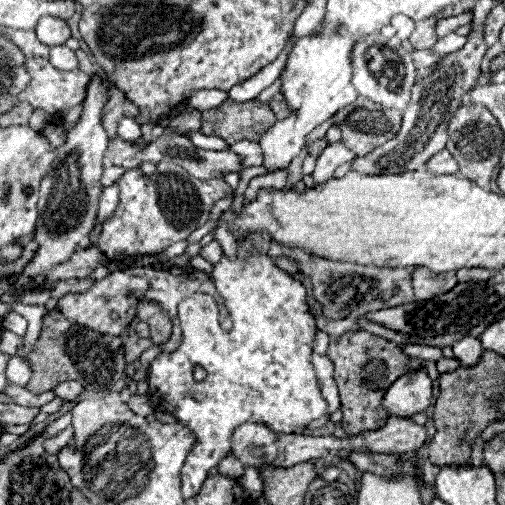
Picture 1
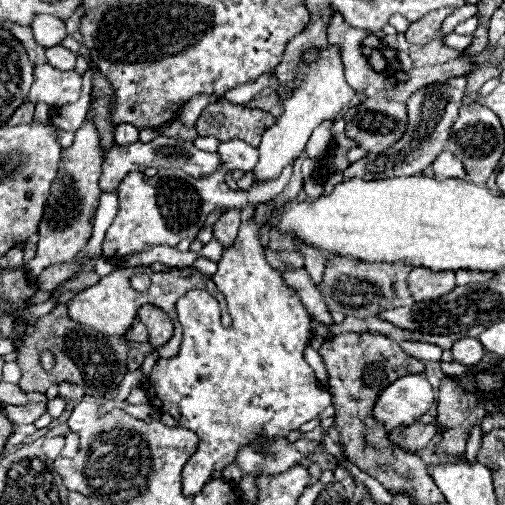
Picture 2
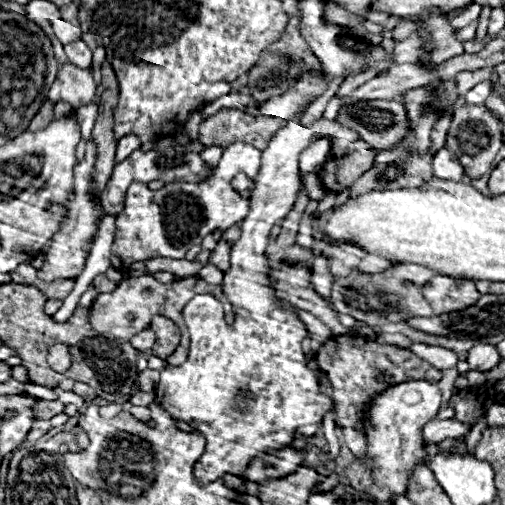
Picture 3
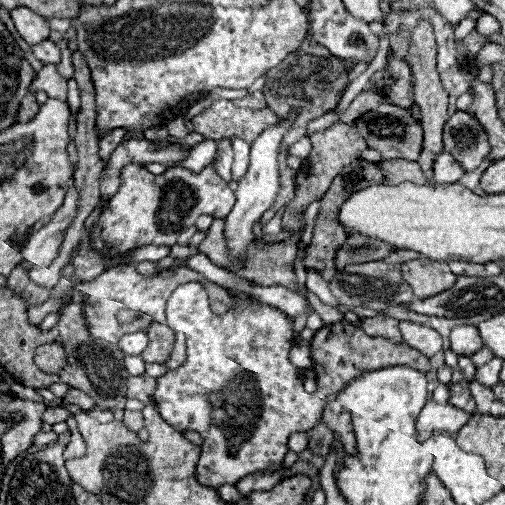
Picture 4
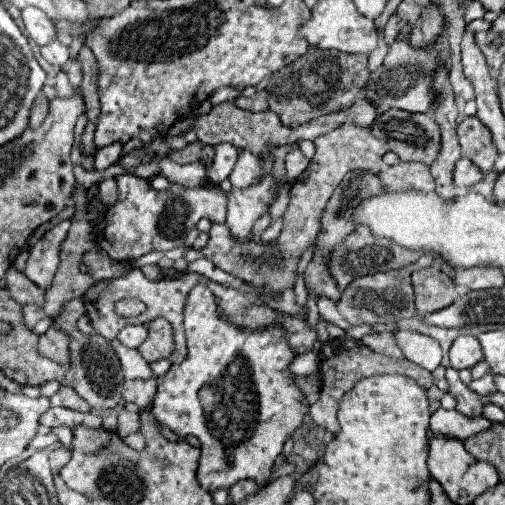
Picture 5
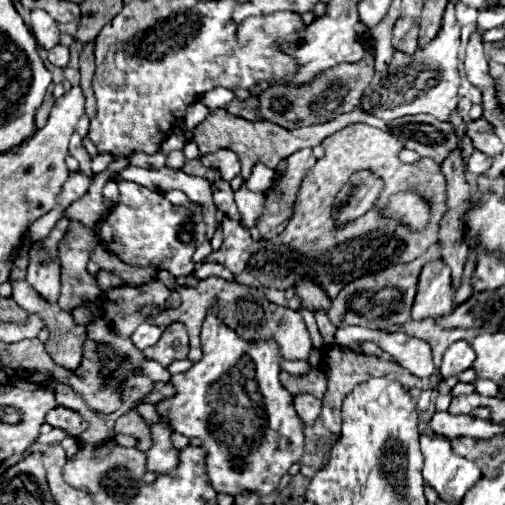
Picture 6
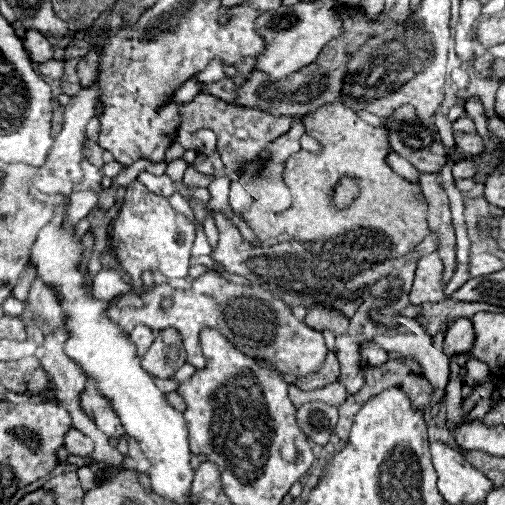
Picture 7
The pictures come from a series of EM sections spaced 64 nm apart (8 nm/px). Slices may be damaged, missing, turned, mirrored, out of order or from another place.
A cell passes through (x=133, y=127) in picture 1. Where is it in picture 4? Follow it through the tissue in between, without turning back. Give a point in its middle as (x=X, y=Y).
(x=110, y=142)

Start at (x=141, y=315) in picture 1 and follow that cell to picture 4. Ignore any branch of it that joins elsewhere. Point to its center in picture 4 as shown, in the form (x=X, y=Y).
(x=162, y=338)

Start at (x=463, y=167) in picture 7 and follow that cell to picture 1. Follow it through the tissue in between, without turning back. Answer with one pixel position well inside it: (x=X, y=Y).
(x=444, y=164)

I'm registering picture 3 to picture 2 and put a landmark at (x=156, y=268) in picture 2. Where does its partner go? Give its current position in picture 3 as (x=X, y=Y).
(x=163, y=278)

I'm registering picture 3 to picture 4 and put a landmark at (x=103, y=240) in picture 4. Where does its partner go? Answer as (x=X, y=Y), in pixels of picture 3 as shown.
(x=116, y=255)

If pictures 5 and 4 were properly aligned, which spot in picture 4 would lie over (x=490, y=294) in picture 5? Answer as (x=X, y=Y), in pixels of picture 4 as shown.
(x=488, y=284)

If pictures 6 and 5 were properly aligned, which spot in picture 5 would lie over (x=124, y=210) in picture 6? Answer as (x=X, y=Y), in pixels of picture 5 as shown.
(x=118, y=207)

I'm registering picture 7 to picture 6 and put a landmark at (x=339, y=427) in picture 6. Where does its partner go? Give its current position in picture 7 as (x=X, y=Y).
(x=348, y=438)

